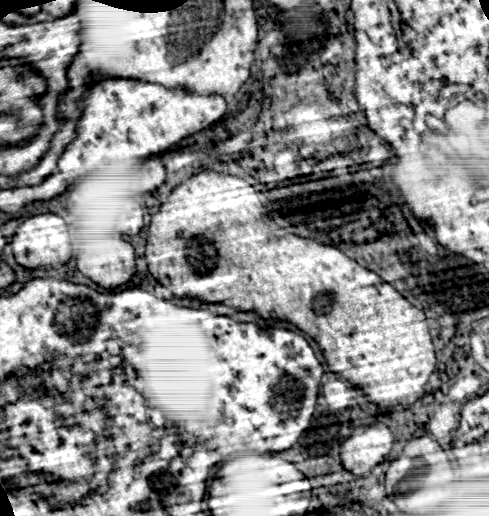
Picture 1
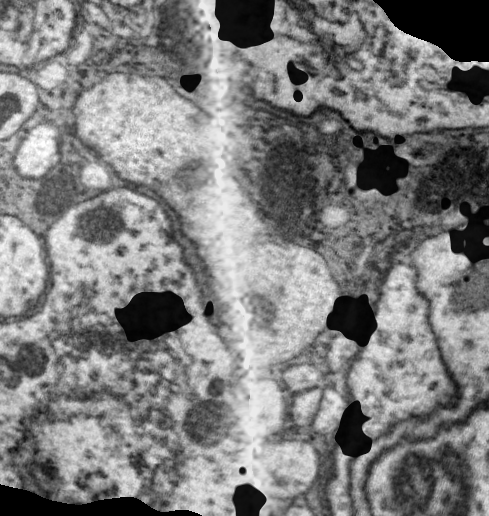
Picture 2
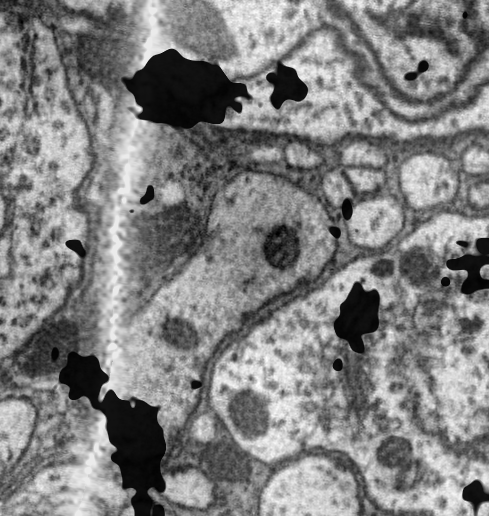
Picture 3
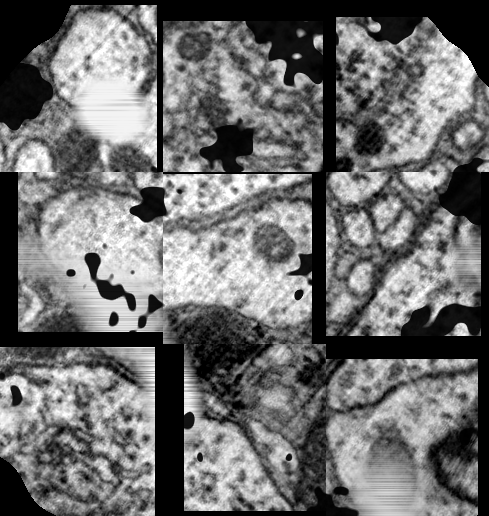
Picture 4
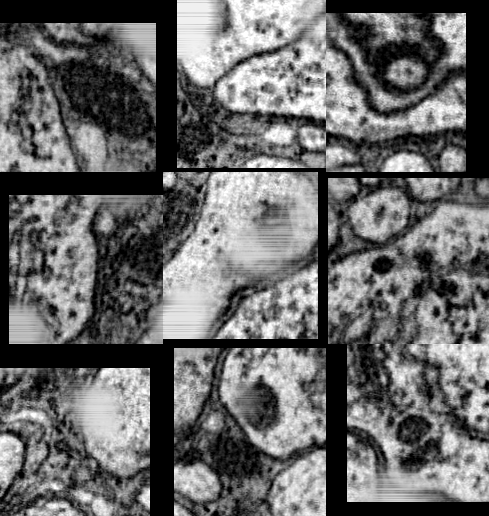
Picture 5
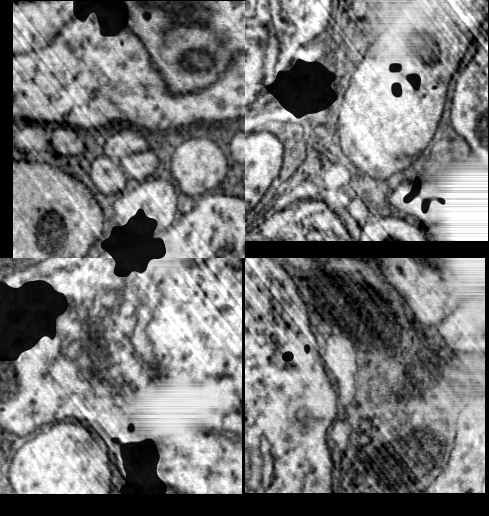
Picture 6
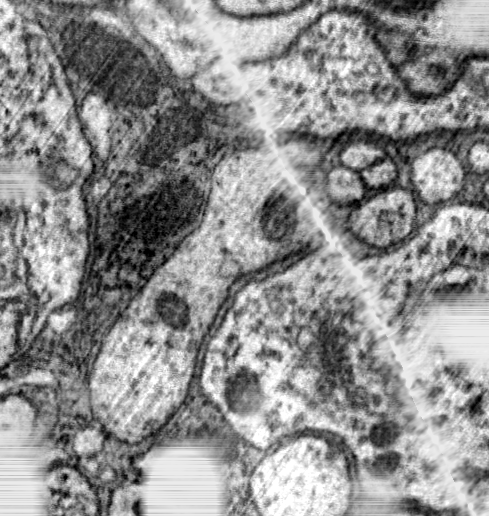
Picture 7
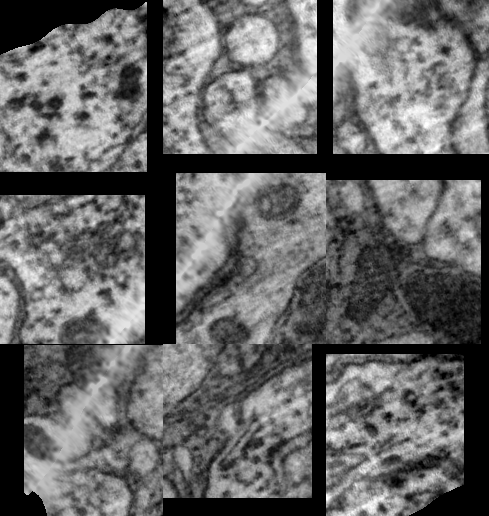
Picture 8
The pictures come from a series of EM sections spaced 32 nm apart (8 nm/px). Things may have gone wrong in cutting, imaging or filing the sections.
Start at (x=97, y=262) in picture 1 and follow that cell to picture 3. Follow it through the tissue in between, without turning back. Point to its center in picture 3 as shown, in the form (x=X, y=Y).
(x=371, y=223)

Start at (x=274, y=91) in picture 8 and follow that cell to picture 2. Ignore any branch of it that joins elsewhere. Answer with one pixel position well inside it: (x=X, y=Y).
(x=304, y=407)

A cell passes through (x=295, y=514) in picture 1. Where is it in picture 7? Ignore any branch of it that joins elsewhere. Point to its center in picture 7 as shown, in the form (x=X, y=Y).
(x=303, y=485)

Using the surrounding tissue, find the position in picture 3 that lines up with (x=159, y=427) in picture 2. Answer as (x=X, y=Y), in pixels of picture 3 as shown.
(x=436, y=312)

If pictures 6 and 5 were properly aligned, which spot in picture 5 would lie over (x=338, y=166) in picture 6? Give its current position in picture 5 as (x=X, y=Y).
(x=81, y=465)

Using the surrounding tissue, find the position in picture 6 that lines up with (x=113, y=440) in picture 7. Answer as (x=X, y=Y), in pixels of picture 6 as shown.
(x=362, y=176)

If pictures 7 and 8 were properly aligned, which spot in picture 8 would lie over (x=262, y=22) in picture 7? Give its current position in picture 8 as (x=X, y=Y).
(x=485, y=132)

